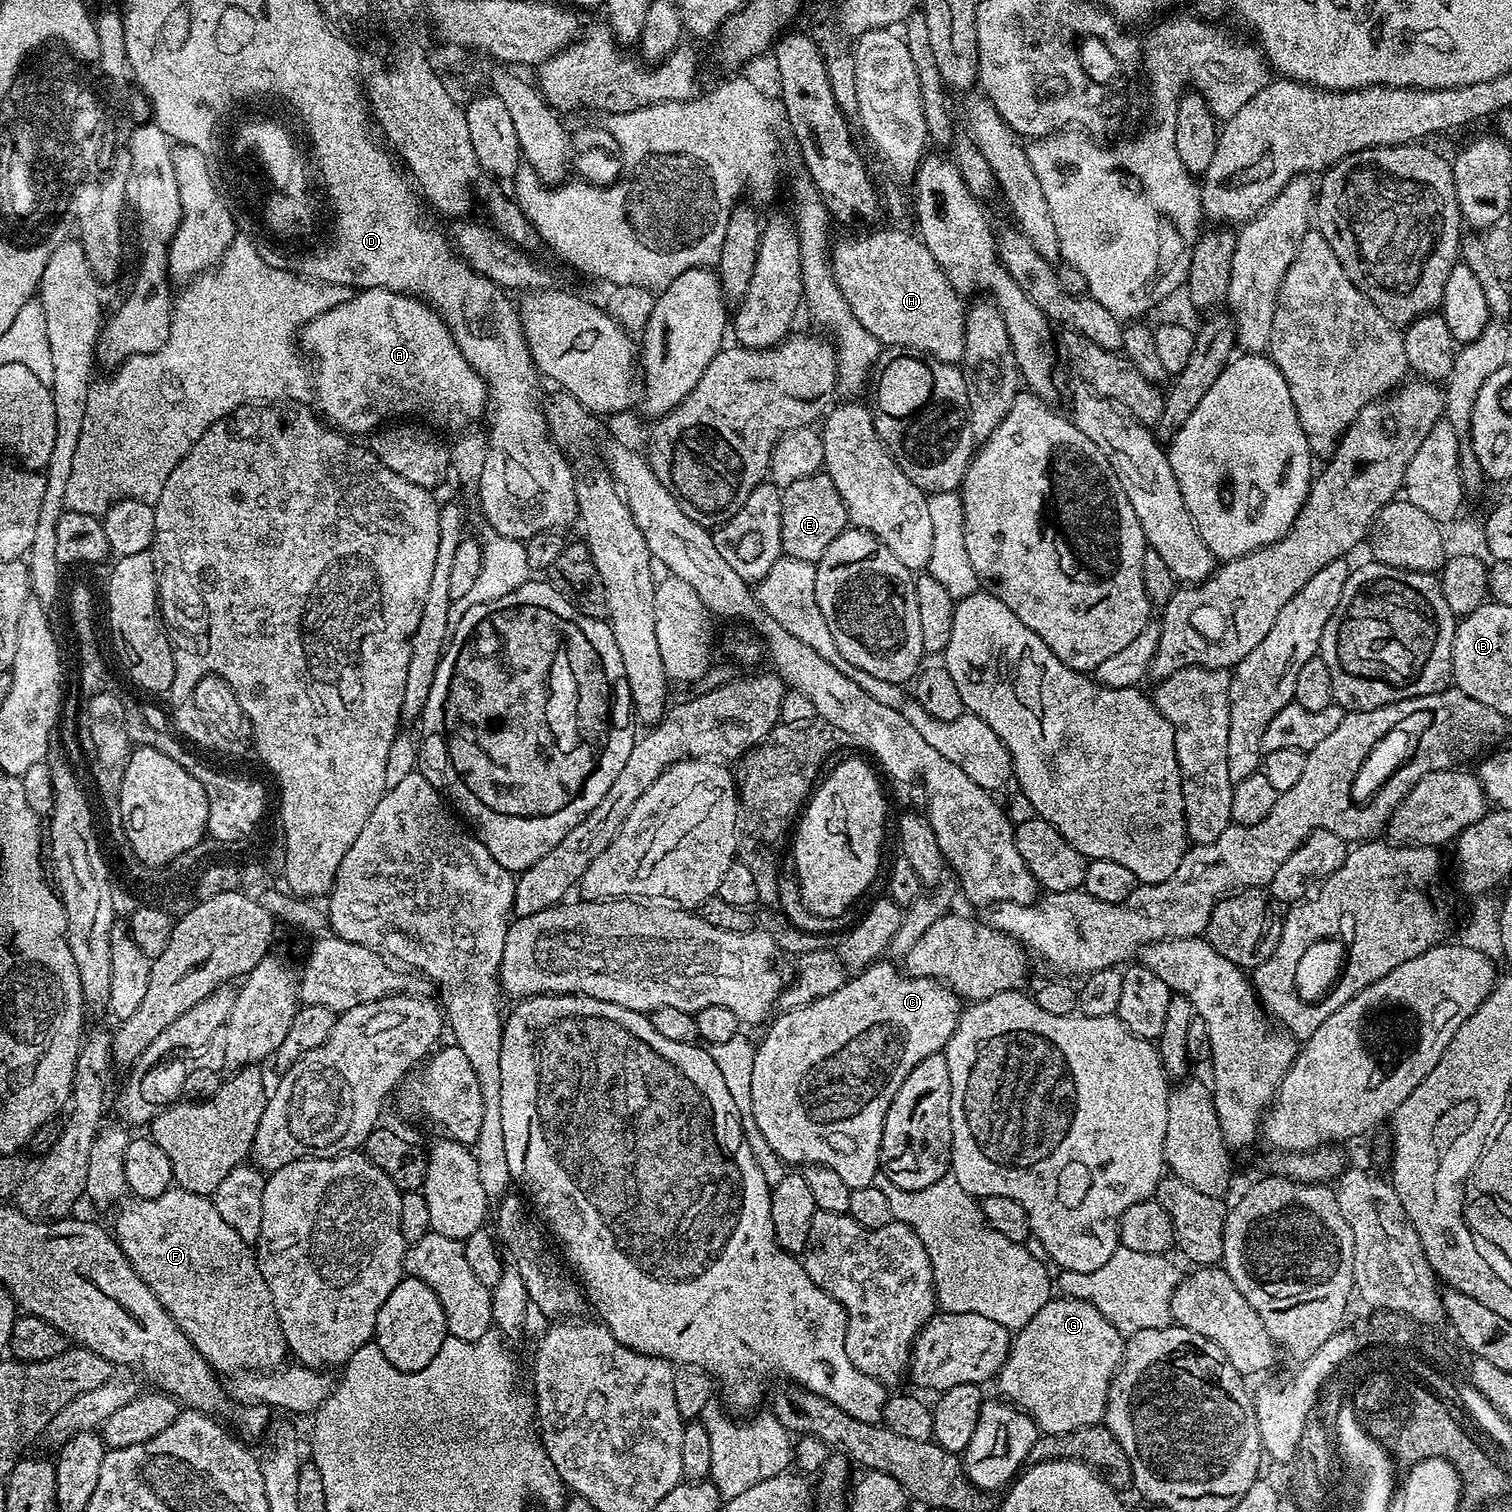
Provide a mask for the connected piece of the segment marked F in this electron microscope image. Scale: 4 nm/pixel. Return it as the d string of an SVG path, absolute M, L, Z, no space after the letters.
M173 1186L158 1198L129 1199L119 1205L116 1214L114 1235L116 1241L120 1243L120 1249L124 1251L126 1258L136 1268L136 1273L142 1278L142 1282L146 1282L146 1286L150 1286L150 1290L154 1290L154 1298L158 1298L158 1302L162 1302L162 1306L170 1314L170 1318L174 1318L174 1322L178 1322L178 1326L190 1338L190 1342L196 1347L198 1354L202 1354L202 1358L206 1358L210 1367L221 1373L235 1374L237 1372L267 1372L281 1367L285 1363L286 1357L289 1355L288 1343L282 1334L282 1322L278 1322L278 1310L274 1310L274 1298L270 1298L270 1286L266 1286L266 1278L262 1278L262 1270L258 1270L253 1245L247 1244L242 1238L242 1234L238 1234L238 1230L231 1228L222 1219L222 1214L218 1214L218 1210L209 1197L190 1194L186 1190Z

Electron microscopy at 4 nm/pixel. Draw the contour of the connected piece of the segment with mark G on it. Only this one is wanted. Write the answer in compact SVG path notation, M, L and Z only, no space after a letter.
M1053 1298L1046 1302L1046 1306L1042 1306L1042 1310L1038 1310L1038 1314L1034 1314L1034 1318L1030 1318L1030 1322L1026 1322L1026 1326L1019 1329L1012 1336L1012 1345L1008 1351L1008 1357L1003 1366L1000 1367L998 1373L998 1381L1000 1380L999 1395L1003 1399L1013 1403L1017 1408L1035 1422L1036 1427L1044 1434L1066 1434L1066 1430L1078 1430L1078 1426L1086 1426L1087 1424L1099 1424L1104 1418L1104 1406L1108 1401L1108 1391L1110 1390L1110 1382L1116 1377L1116 1371L1120 1369L1120 1363L1124 1357L1124 1341L1125 1337L1106 1319L1097 1308L1090 1302L1085 1300L1069 1300L1067 1298Z

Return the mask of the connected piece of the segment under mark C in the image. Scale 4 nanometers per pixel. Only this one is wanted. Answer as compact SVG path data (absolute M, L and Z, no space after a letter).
M877 962L867 968L857 971L853 978L845 979L844 985L834 994L826 994L826 998L818 998L801 1008L790 1008L781 1011L767 1025L768 1033L764 1041L755 1045L754 1070L751 1077L751 1101L753 1102L754 1120L762 1130L766 1142L770 1144L777 1158L788 1166L824 1165L834 1170L846 1182L850 1189L870 1186L876 1172L880 1171L880 1147L882 1146L882 1126L886 1118L886 1110L890 1110L890 1102L894 1102L894 1094L898 1094L898 1086L906 1082L906 1074L922 1062L922 1058L930 1058L930 1054L943 1052L948 1046L948 1039L954 1034L957 1019L962 1011L961 997L946 984L939 980L909 976L899 967L892 964Z

